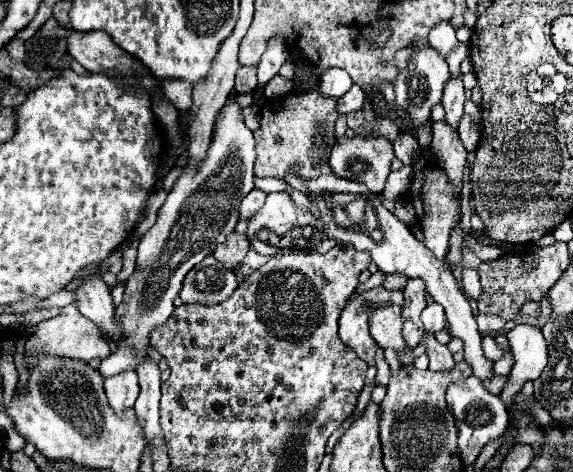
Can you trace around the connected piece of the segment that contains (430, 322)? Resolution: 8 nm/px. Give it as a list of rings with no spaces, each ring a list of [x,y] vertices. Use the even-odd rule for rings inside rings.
[[[428,303],[426,309],[422,311],[422,323],[426,327],[426,331],[430,333],[438,333],[444,329],[446,317],[444,317],[444,309],[438,303]]]

